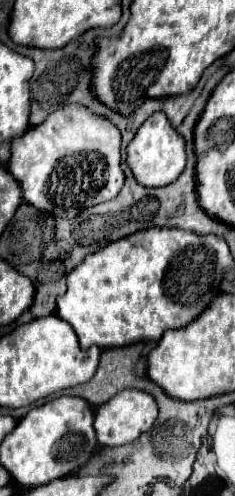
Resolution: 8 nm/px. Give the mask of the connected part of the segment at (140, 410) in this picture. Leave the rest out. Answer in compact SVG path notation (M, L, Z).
M123 390L101 404L95 412L95 432L101 446L123 446L133 442L139 434L153 428L157 418L157 404L153 396L141 390Z

